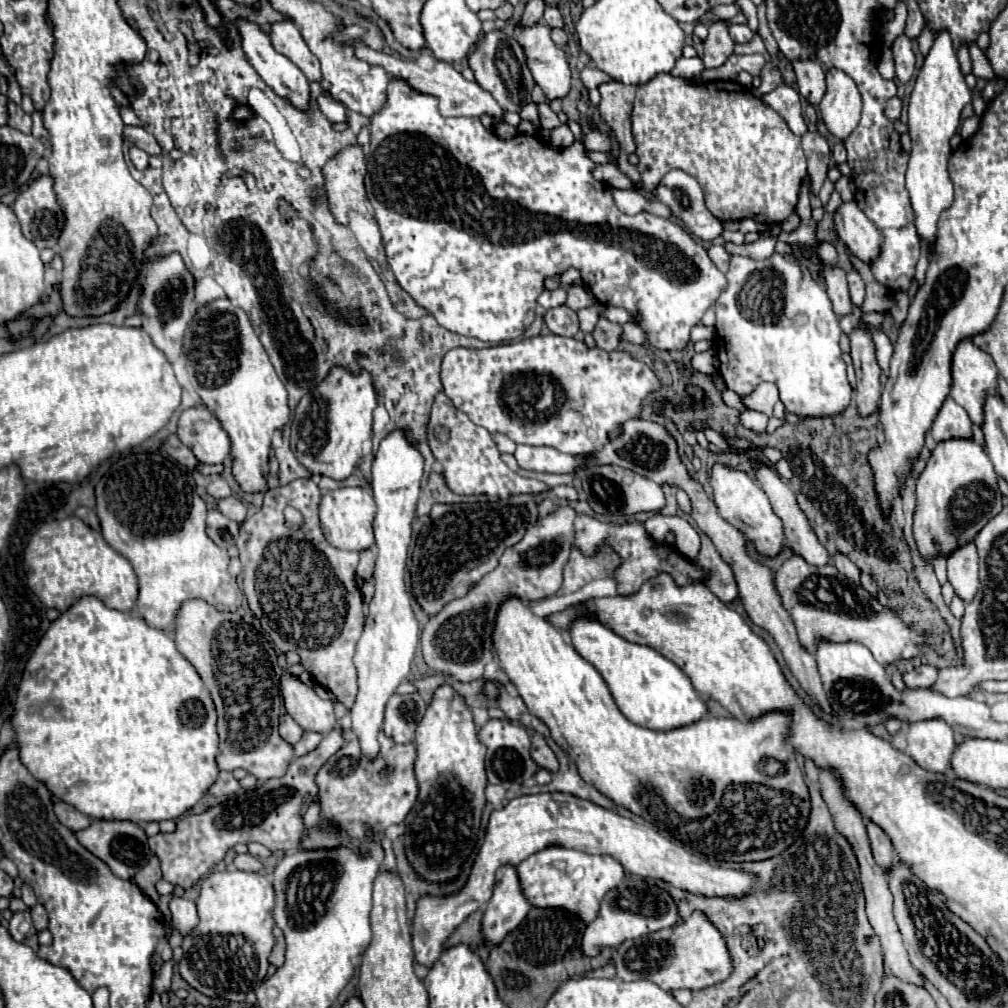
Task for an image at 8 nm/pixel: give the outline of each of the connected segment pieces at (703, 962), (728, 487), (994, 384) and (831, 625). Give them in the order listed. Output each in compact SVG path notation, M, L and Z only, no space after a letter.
M694 912L688 920L676 924L672 928L664 928L664 930L652 932L648 936L620 944L612 952L612 962L614 962L618 978L650 980L666 992L672 992L678 988L702 990L716 982L726 980L732 972L730 954L726 950L726 944L722 940L720 932L700 912Z
M716 464L712 468L710 486L714 490L714 502L718 506L718 514L726 522L730 522L734 528L738 528L746 536L746 540L750 540L754 544L758 554L762 554L764 558L774 558L782 552L782 548L784 548L782 520L774 514L766 492L756 482L752 482L748 474L726 468L722 464Z
M962 340L954 352L952 358L952 392L950 396L954 398L956 404L960 404L970 420L978 426L982 426L984 422L984 400L988 396L996 396L998 394L998 370L996 364L992 360L990 354L986 354L984 350L980 350L978 346L972 344L972 340Z
M792 556L780 570L774 572L776 592L782 598L784 610L792 616L800 644L804 650L814 652L816 640L828 642L860 642L868 646L874 658L892 670L900 662L900 654L906 644L922 646L922 632L904 624L892 608L884 608L876 598L872 598L864 588L854 586L846 576L842 576L832 564L816 568L806 564L804 558Z

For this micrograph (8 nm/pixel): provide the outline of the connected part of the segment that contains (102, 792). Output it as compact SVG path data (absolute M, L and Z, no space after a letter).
M82 596L72 608L68 608L58 620L54 620L50 624L48 632L42 636L40 644L36 646L30 660L26 662L26 668L22 672L22 682L18 686L18 696L16 696L14 716L10 720L10 726L16 732L14 744L18 748L20 762L32 772L32 776L36 776L36 780L44 782L56 798L64 800L66 804L72 804L76 810L84 812L90 818L98 818L98 820L162 822L162 820L174 820L180 814L184 814L186 810L190 810L208 792L208 788L214 784L214 780L218 776L218 766L216 766L218 734L216 734L216 726L212 726L212 730L210 730L210 726L204 726L206 722L216 724L216 710L214 710L210 692L204 688L194 666L190 662L186 662L184 656L176 650L174 640L166 632L150 628L142 618L132 616L130 611L112 610L112 608L106 608L94 596Z

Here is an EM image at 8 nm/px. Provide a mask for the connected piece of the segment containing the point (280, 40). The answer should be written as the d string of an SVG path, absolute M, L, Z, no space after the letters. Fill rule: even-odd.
M282 20L272 24L270 30L272 46L290 58L310 82L320 82L320 60L310 52L308 44L304 44L304 38L300 36L300 28L292 24L292 20Z

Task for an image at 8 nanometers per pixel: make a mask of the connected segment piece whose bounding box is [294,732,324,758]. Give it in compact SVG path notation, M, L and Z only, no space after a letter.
M304 732L302 740L300 740L298 744L294 744L294 752L296 752L296 756L294 756L294 758L300 758L300 756L304 756L304 754L312 752L312 750L320 744L320 740L322 740L322 738L324 738L324 736L322 736L322 734L318 734L318 732Z

